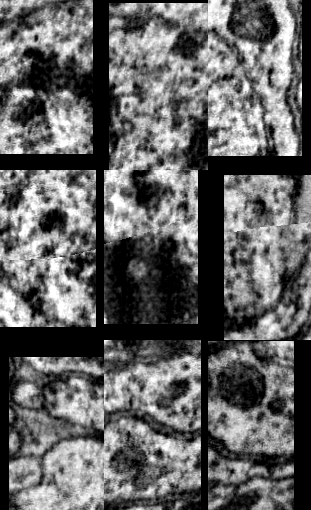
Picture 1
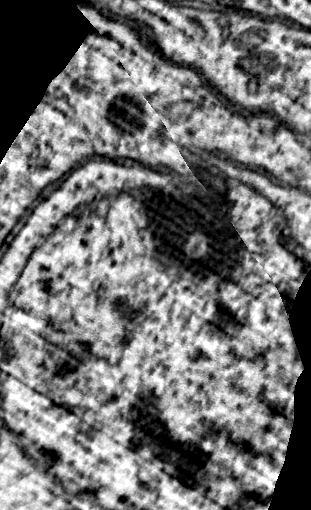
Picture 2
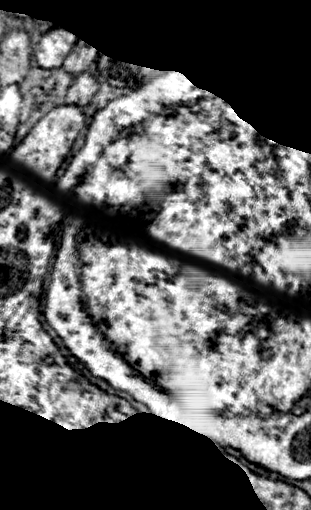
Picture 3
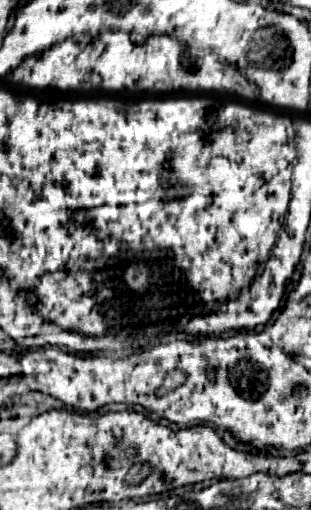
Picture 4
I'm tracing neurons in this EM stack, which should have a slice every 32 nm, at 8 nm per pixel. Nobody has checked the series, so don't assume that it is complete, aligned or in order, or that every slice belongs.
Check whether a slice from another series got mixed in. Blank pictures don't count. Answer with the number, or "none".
none

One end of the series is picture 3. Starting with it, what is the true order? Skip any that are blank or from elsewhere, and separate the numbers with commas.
3, 1, 4, 2

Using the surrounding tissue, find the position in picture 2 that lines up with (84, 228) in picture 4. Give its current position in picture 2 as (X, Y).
(228, 308)

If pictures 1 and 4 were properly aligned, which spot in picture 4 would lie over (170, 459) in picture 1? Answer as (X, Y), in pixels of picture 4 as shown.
(165, 454)

